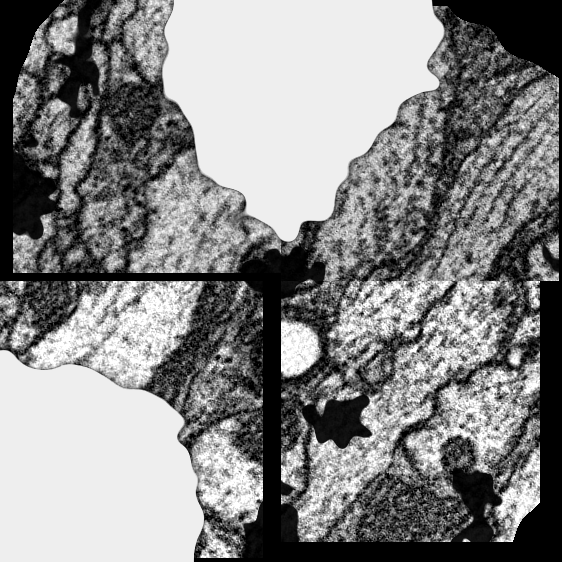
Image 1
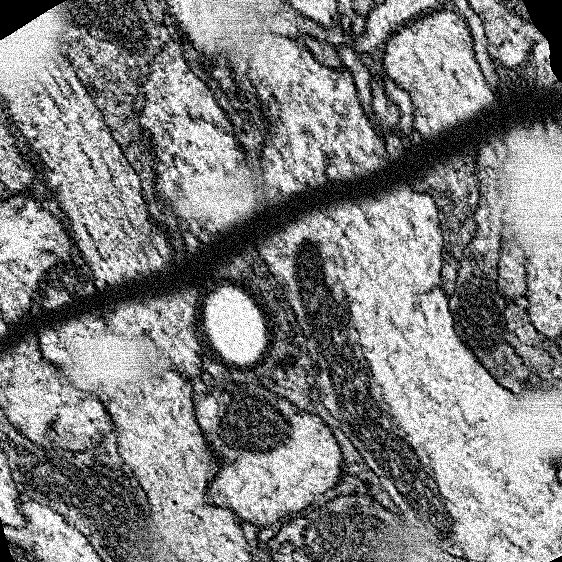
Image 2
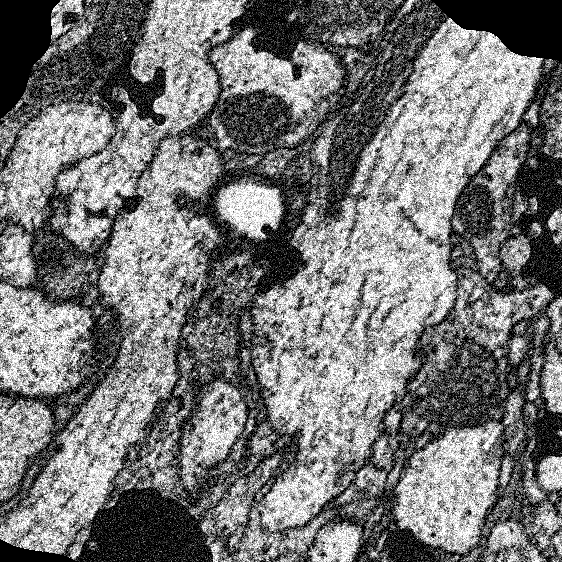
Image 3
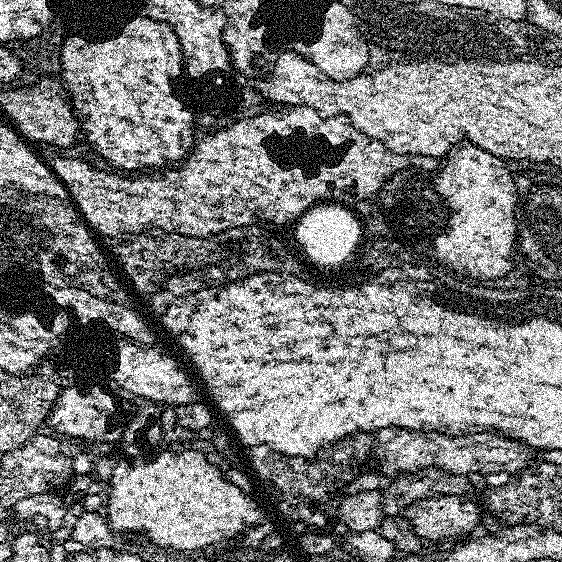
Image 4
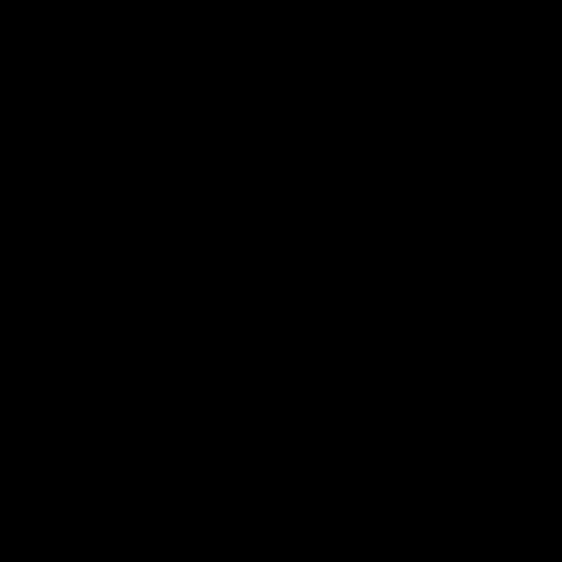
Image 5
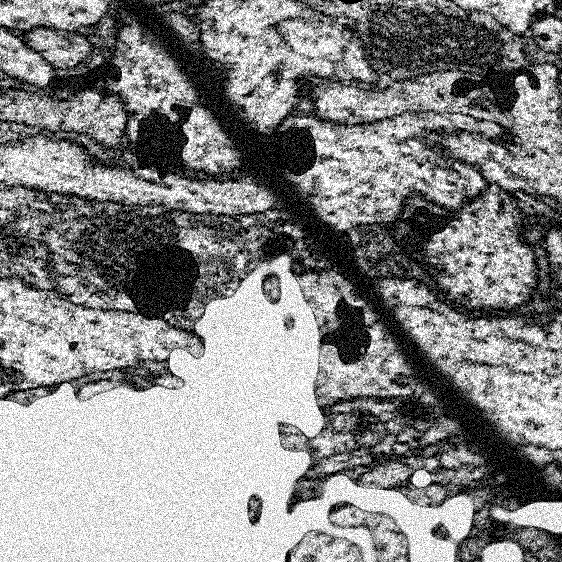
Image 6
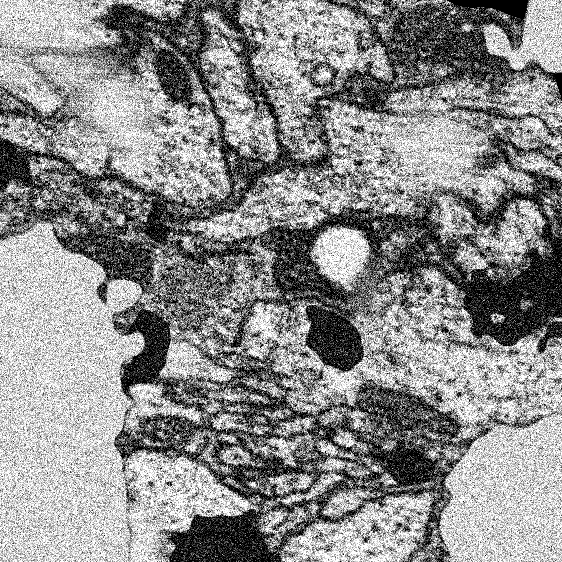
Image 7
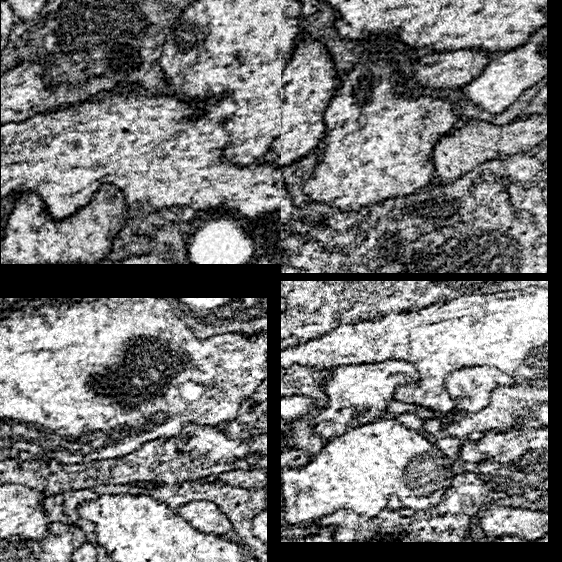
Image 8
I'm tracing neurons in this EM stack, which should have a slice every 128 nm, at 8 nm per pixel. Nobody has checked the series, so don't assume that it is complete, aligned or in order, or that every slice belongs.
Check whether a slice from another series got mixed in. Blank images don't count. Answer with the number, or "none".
none

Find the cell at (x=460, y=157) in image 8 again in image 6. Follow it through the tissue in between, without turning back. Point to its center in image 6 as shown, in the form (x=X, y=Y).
(x=92, y=112)

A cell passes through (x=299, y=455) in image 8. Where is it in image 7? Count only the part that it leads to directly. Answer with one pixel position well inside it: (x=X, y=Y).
(x=270, y=486)

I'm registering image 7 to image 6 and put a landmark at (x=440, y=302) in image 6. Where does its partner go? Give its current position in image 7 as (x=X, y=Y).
(x=460, y=285)

